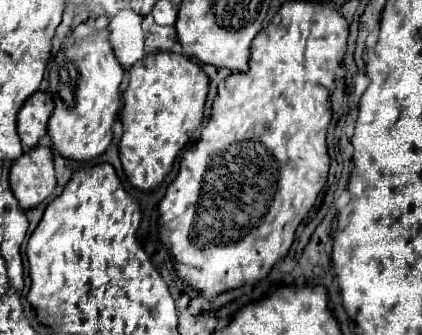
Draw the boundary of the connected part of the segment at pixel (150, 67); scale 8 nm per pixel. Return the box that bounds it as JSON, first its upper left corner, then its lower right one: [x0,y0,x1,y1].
[120,51,208,191]

